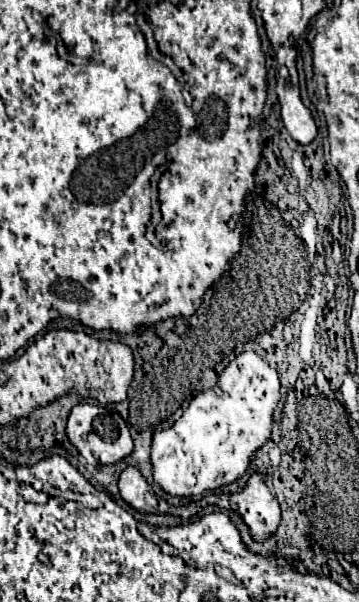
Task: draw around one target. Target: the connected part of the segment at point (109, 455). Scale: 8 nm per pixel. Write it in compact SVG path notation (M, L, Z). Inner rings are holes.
M88 402L76 404L68 416L66 434L68 434L70 442L78 448L78 452L92 466L114 464L118 460L122 460L124 456L128 456L134 446L128 424L124 422L124 418L116 410L112 410L108 406L100 406L100 404L88 404Z

